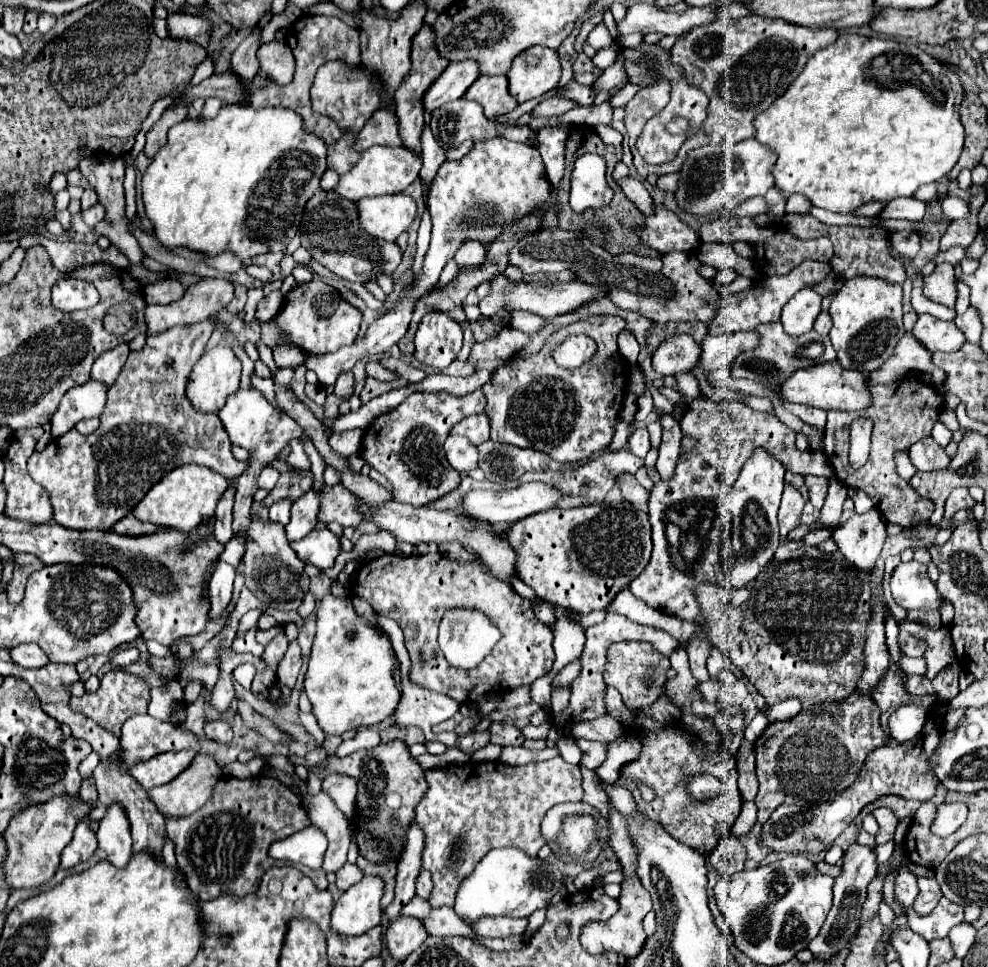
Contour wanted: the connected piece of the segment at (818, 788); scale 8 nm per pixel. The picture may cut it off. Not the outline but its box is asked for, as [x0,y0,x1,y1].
[754,692,886,824]

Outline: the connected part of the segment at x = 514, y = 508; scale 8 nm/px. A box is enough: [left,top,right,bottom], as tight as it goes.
[460,482,564,524]

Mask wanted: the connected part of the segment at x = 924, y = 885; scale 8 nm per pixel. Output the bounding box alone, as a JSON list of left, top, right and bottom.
[914,878,942,916]

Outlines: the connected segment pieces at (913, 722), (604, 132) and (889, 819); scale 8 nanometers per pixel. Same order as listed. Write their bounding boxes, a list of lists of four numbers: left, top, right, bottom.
[[888,704,928,742],[596,126,622,146],[874,808,898,844]]

